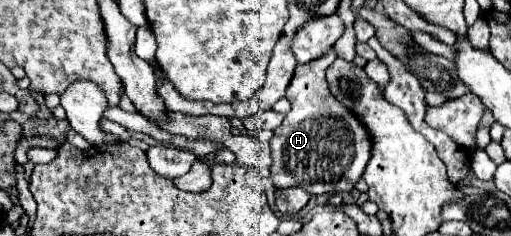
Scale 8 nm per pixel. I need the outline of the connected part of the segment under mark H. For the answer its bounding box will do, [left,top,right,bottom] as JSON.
[269,48,371,194]

